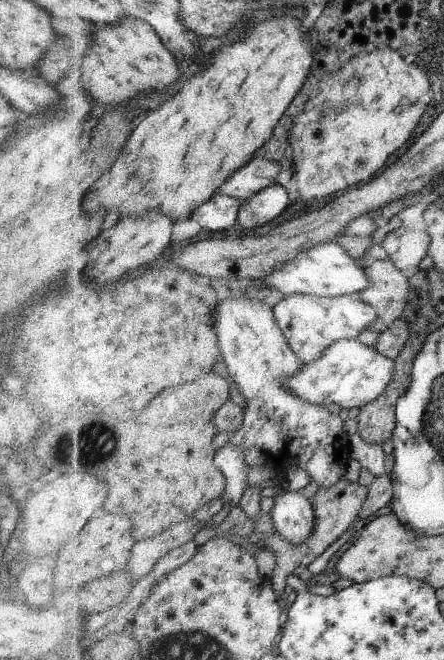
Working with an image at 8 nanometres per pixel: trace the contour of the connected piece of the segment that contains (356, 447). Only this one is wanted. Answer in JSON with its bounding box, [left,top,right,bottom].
[349,433,386,477]

